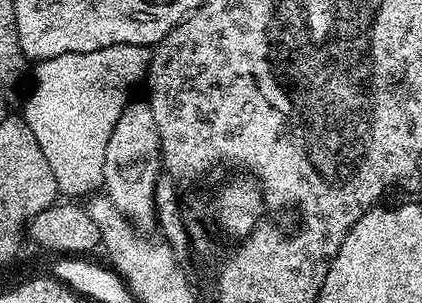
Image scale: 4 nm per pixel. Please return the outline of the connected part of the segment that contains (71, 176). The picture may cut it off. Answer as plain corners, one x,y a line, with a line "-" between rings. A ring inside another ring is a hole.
115,44
102,50
90,50
82,54
62,54
58,58
39,61
31,69
32,89
24,104
22,119
34,134
46,162
50,162
50,174
54,174
56,191
64,198
87,197
104,183
106,166
106,142
130,102
128,91
145,79
150,52
142,44

